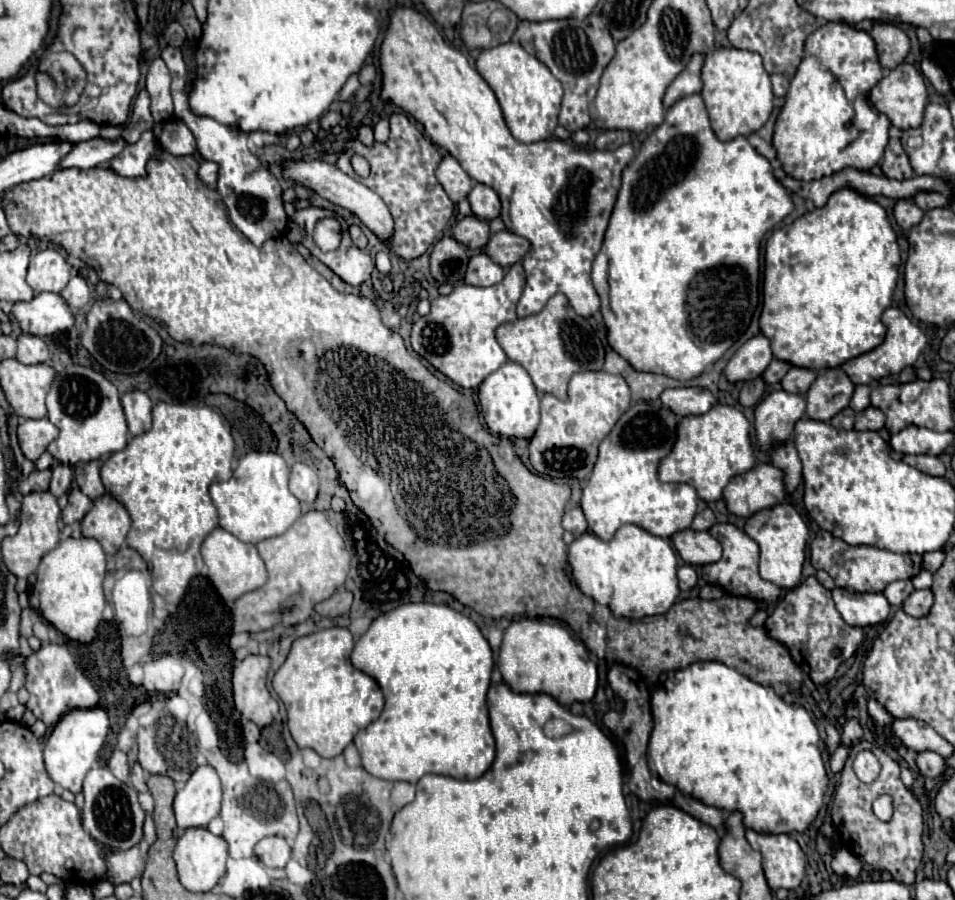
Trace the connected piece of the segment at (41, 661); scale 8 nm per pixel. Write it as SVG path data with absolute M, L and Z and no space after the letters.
M42 644L42 648L26 658L26 686L30 700L26 708L42 720L48 728L54 728L58 720L70 710L84 710L98 706L98 692L92 682L78 670L72 654L64 644Z

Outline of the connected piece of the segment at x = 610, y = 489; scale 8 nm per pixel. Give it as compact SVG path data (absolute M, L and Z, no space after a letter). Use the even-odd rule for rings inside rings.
M658 402L634 404L616 422L612 432L602 440L594 472L582 490L582 510L588 528L602 540L610 540L624 524L636 524L646 532L670 538L690 528L698 496L688 484L660 484L658 462L672 450L678 418Z

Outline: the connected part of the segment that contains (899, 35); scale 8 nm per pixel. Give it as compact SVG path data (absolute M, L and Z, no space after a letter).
M876 22L870 30L870 36L876 42L878 62L882 68L896 68L910 50L908 36L894 24Z

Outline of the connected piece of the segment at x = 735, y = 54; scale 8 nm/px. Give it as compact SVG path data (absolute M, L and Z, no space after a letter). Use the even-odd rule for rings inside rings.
M720 48L706 56L702 68L702 98L708 108L712 130L720 140L734 140L736 136L750 136L758 132L772 114L774 92L770 76L762 66L762 58L748 50Z

